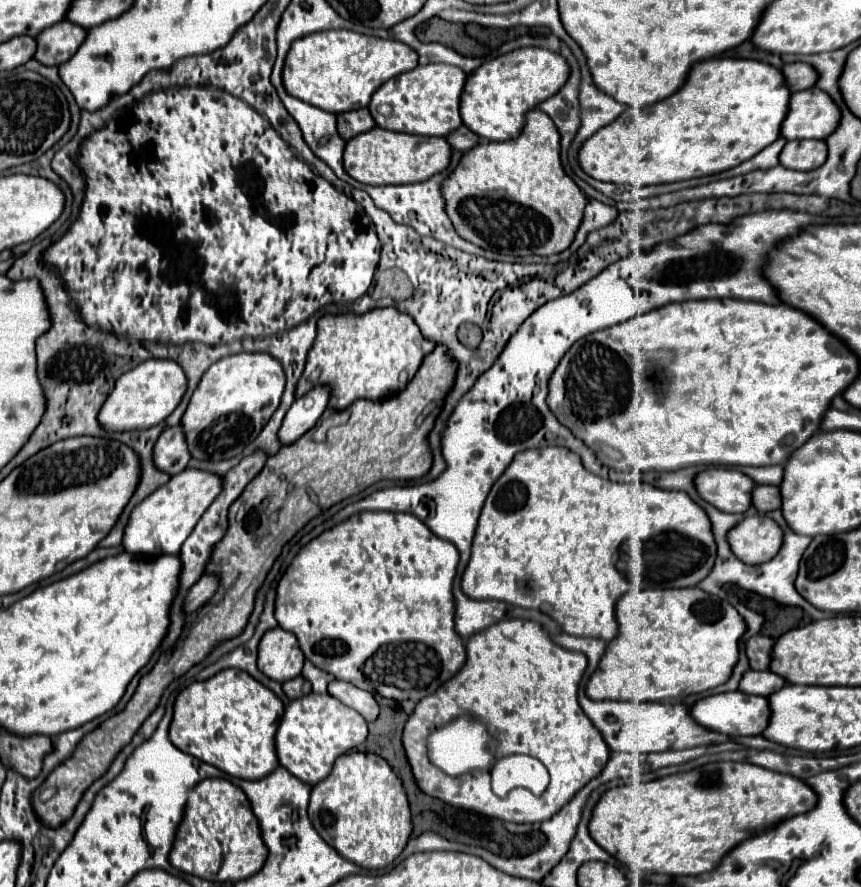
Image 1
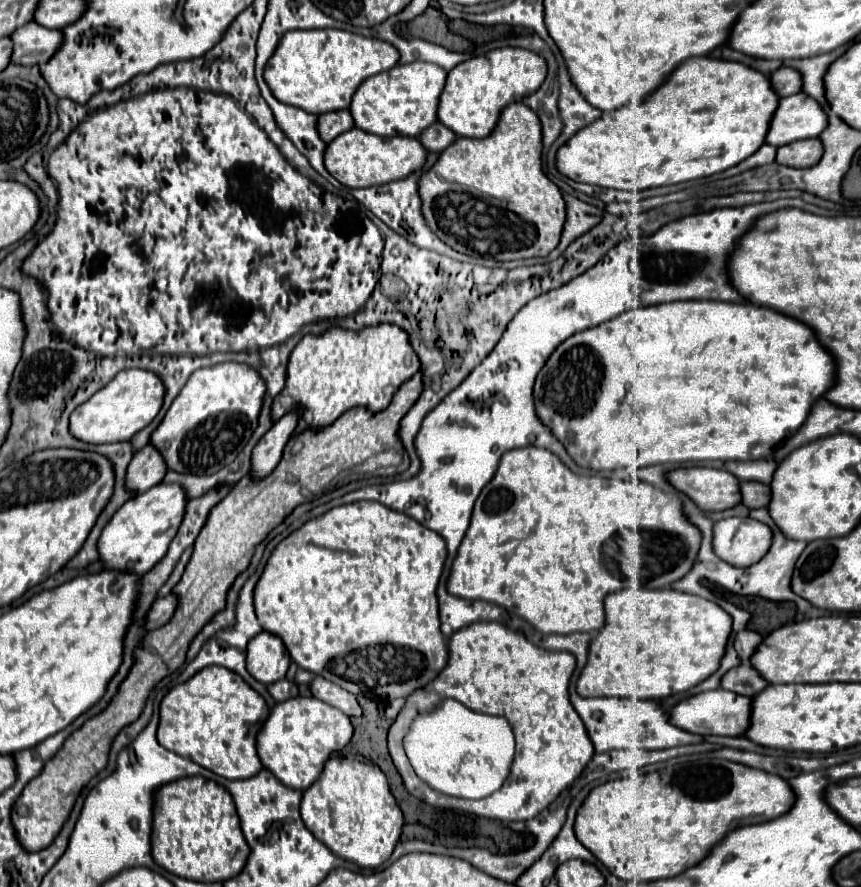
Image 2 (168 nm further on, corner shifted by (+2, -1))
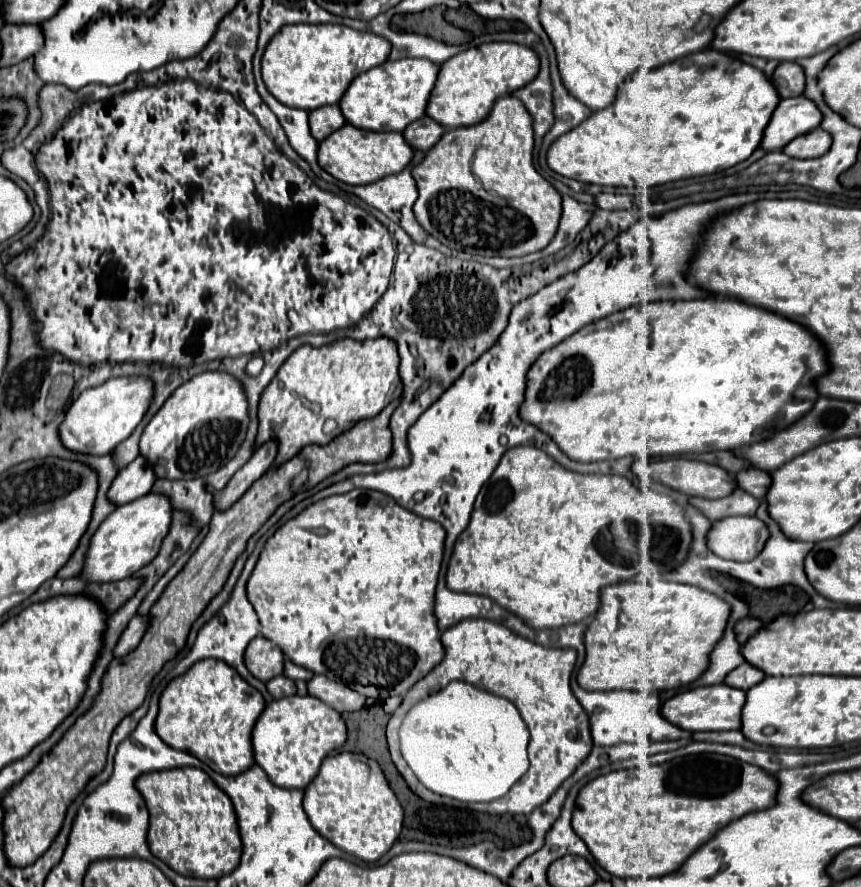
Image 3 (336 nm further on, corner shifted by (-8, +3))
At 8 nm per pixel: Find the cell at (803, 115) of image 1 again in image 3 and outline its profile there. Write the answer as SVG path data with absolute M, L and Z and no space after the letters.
M804 96L784 98L776 106L772 120L764 130L760 148L764 148L766 152L782 150L782 146L786 146L796 136L806 134L812 128L818 128L820 122L822 122L822 114L812 104L812 100Z

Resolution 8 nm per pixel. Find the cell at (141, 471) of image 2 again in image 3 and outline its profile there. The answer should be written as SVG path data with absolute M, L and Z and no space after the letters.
M138 456L134 462L130 462L126 468L118 472L106 496L110 496L112 504L122 506L122 504L128 504L130 500L146 496L154 482L156 482L156 476L152 468L148 468L146 460Z

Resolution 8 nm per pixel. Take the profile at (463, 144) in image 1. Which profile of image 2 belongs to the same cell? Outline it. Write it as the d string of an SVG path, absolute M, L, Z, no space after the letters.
M440 122L432 124L430 128L426 128L420 134L420 142L430 150L430 152L442 152L444 148L448 148L448 144L452 144L452 140L456 140L458 136L452 134L450 128L444 128Z

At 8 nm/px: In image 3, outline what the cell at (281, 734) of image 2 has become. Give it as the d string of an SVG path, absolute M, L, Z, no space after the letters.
M286 696L266 704L252 730L254 762L280 788L304 790L318 774L320 762L346 742L346 724L328 704L312 696Z

